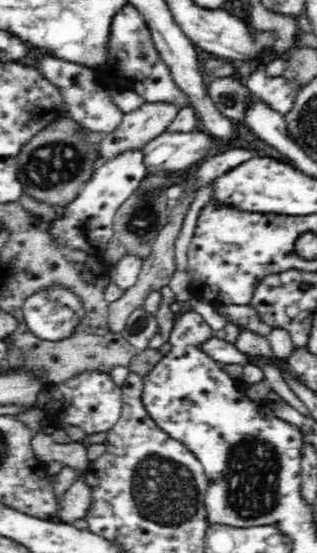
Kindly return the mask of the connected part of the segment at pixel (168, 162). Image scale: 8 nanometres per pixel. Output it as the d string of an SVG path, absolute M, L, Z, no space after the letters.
M165 131L142 147L145 173L177 173L229 148L229 143L222 143L202 131Z

